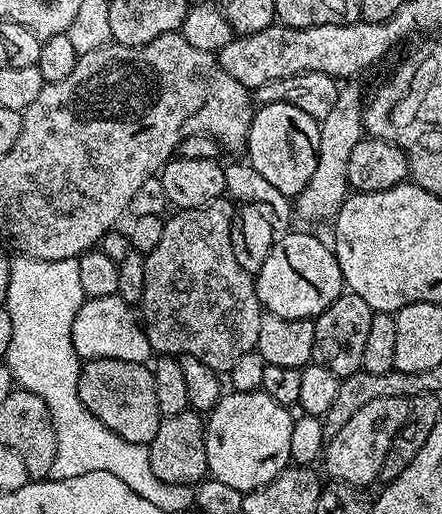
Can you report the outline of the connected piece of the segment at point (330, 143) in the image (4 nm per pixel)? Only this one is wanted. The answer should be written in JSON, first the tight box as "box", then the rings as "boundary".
{"box":[294,82,366,221],"boundary":[[[356,82],[345,83],[338,94],[338,102],[334,102],[330,114],[326,114],[326,118],[319,121],[320,137],[316,148],[317,168],[305,189],[294,197],[294,212],[299,219],[301,216],[304,220],[331,221],[348,199],[350,189],[346,178],[346,166],[350,163],[350,154],[354,146],[358,146],[358,142],[366,136],[365,103],[365,97],[363,95],[360,97],[360,88]]]}

